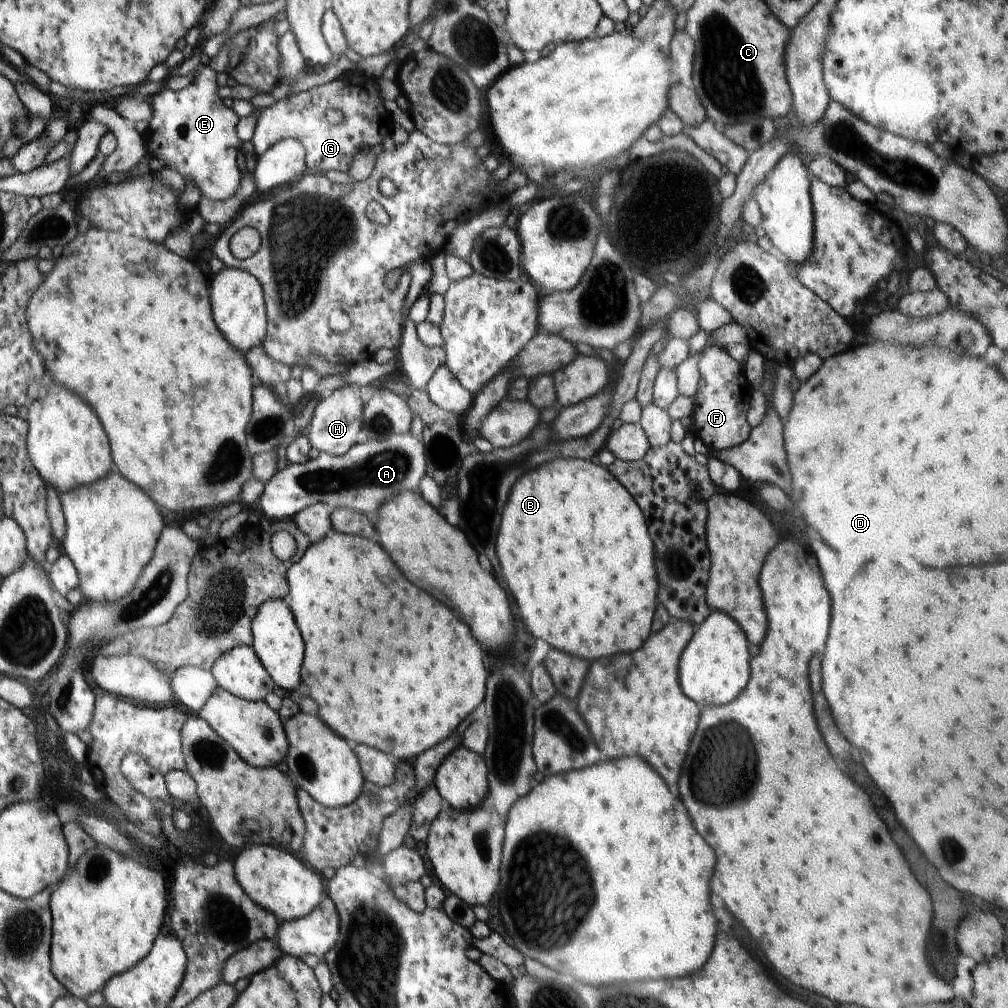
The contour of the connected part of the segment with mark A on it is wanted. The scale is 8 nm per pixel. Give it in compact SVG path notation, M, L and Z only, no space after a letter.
M412 434L392 436L382 441L362 439L343 456L320 452L314 460L304 464L290 463L278 470L265 485L259 497L259 512L267 523L290 519L314 504L326 504L330 510L342 508L374 514L374 522L382 504L402 492L419 492L420 480L426 475L423 442Z

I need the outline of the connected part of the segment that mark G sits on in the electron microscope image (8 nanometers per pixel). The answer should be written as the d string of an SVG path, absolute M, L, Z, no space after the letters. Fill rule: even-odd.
M390 60L379 78L368 76L359 70L344 72L332 82L298 92L277 101L268 109L263 109L258 116L256 130L251 140L254 154L259 157L278 140L294 138L302 142L302 148L306 152L307 174L324 175L330 170L348 172L356 152L364 146L370 148L381 146L384 136L391 134L393 122L386 111L384 94L382 94L384 91L379 81L388 79L397 83L398 67L398 62ZM328 110L340 110L344 114L344 122L332 126L326 120Z

